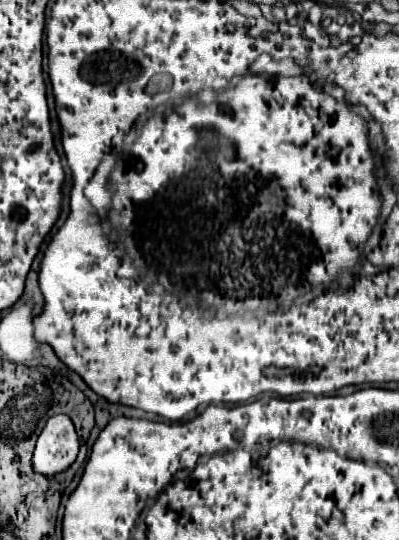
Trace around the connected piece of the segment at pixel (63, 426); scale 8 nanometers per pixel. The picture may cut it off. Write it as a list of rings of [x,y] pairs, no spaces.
[[[57,414],[47,420],[43,432],[39,434],[35,452],[33,452],[33,468],[39,474],[53,476],[69,468],[79,452],[79,436],[69,416]]]

